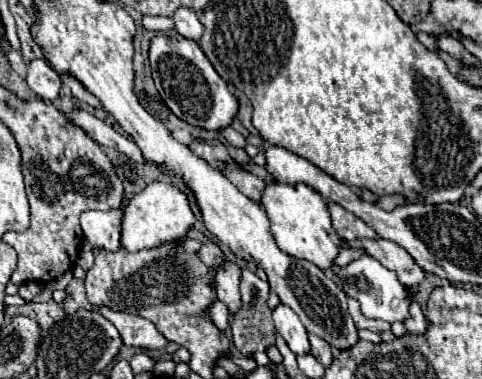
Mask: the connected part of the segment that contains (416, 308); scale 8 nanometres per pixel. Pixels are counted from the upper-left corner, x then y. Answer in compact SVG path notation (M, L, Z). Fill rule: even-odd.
M415 296L411 300L411 304L409 304L409 320L405 320L405 326L407 326L407 332L413 332L413 334L423 334L427 330L425 314L423 314L421 304L417 302Z

